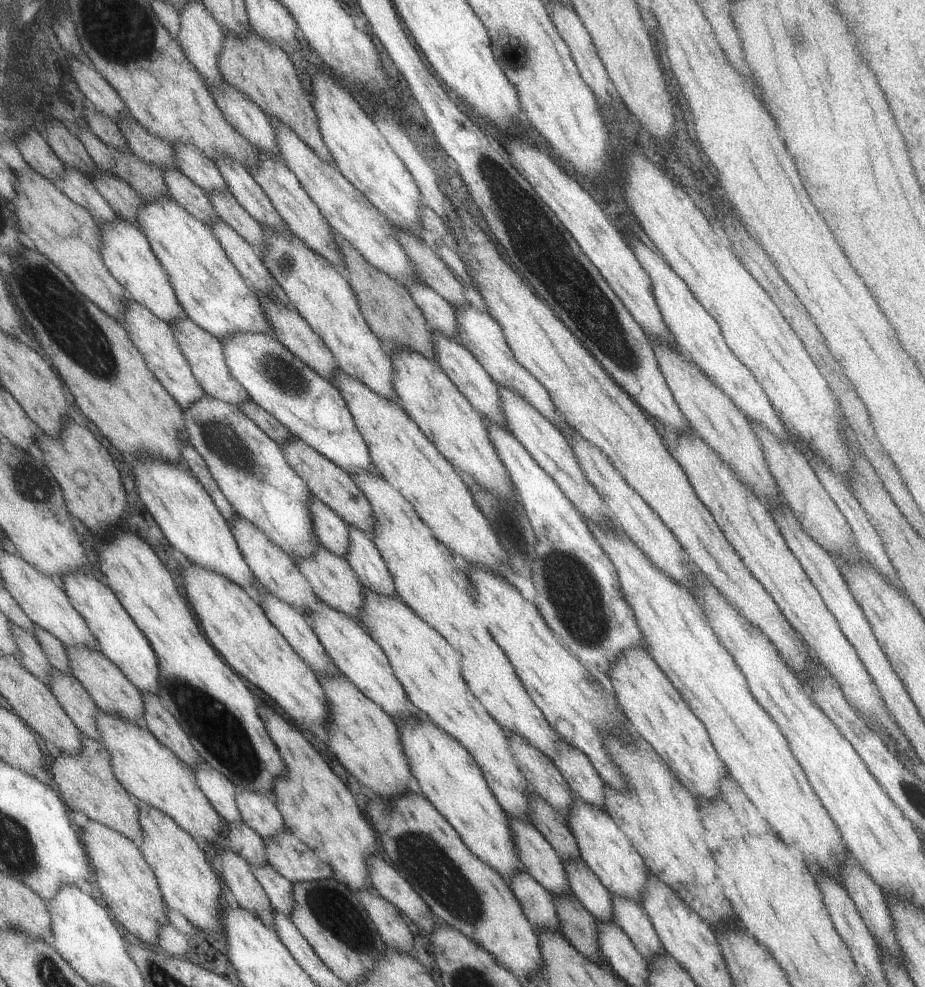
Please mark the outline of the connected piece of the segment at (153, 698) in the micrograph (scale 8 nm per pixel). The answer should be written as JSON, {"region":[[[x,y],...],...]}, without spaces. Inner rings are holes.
{"region":[[[144,693],[142,698],[143,726],[190,768],[202,763],[201,756],[192,746],[188,735],[182,730],[176,717],[161,703],[159,696]]]}

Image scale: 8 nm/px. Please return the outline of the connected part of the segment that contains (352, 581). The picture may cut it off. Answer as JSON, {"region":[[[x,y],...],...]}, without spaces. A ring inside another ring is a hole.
{"region":[[[316,547],[313,553],[294,560],[298,570],[305,576],[311,584],[316,598],[322,603],[326,603],[332,609],[336,609],[350,617],[359,620],[359,610],[363,607],[362,586],[356,574],[350,568],[348,561],[337,554],[332,554],[324,547]]]}

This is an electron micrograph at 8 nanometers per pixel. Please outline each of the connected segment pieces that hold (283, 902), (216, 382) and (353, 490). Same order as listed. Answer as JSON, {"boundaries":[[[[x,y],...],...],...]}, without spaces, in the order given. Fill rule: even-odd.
{"boundaries":[[[[267,862],[254,866],[253,873],[268,895],[273,910],[289,917],[293,909],[293,900],[291,897],[293,884]]],[[[186,315],[174,320],[169,326],[178,341],[184,358],[188,361],[194,379],[206,395],[221,402],[236,405],[238,408],[242,402],[250,400],[245,388],[232,378],[231,372],[228,370],[226,356],[224,356],[224,348],[218,338],[214,338],[212,334],[208,334],[206,330],[196,326]]],[[[298,437],[288,439],[279,447],[284,453],[288,466],[304,480],[312,496],[323,502],[330,510],[333,510],[348,524],[372,535],[373,512],[368,500],[362,491],[356,486],[355,480],[343,468],[336,466],[331,460],[322,456],[316,449],[302,442]]]]}

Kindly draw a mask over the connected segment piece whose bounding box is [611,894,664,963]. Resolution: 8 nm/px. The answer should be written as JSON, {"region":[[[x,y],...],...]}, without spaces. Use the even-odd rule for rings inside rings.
{"region":[[[612,894],[611,903],[613,922],[628,935],[636,950],[650,963],[656,957],[661,957],[664,948],[640,904],[635,900]]]}

